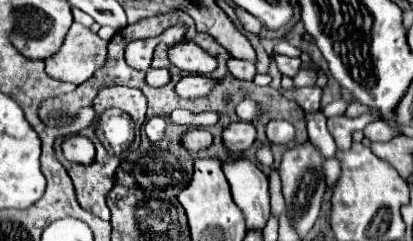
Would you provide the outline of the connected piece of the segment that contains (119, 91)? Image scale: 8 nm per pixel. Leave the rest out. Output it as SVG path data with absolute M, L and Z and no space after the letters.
M109 86L101 88L99 96L95 98L95 110L107 110L107 108L119 108L131 114L135 122L135 138L130 146L130 150L138 149L141 136L140 130L145 120L145 110L147 110L147 100L141 90L137 88L125 88L125 86Z

